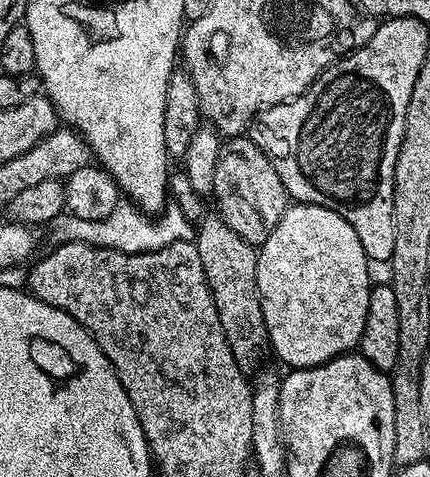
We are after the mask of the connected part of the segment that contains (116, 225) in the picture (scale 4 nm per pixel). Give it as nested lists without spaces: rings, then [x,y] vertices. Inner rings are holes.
[[[130,201],[121,202],[113,209],[112,215],[98,220],[82,219],[80,216],[72,216],[68,211],[64,211],[50,222],[48,231],[51,231],[56,239],[55,242],[59,244],[84,242],[86,245],[116,250],[122,254],[144,254],[170,246],[172,243],[194,241],[196,237],[193,222],[190,223],[185,213],[174,203],[167,204],[156,218],[152,218]]]

